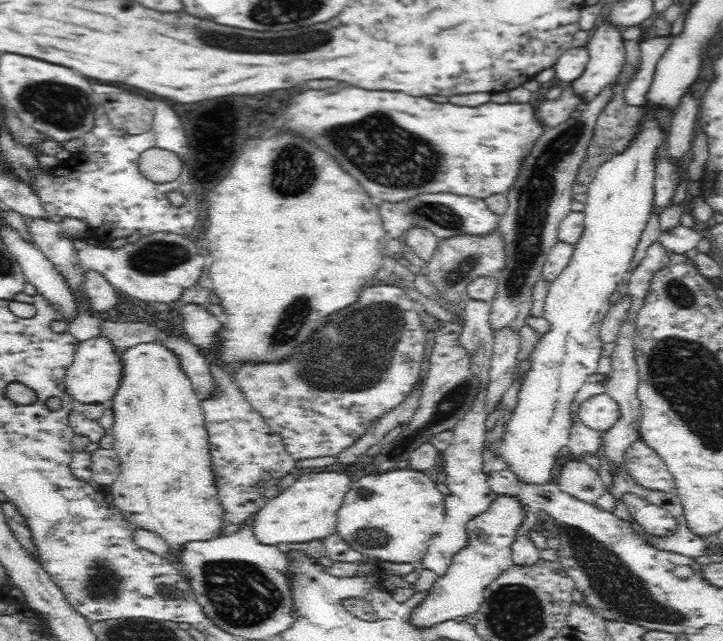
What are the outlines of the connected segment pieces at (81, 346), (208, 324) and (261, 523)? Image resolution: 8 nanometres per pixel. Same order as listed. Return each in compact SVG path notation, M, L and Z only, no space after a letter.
M104 337L79 341L71 363L64 369L64 376L61 378L62 390L74 403L105 405L117 387L119 366L117 355L113 354L110 343Z
M198 305L183 307L184 337L202 350L212 350L215 332L219 329L219 320L212 318Z
M313 471L299 476L287 488L267 500L247 520L249 530L260 544L290 544L290 542L310 542L334 533L337 523L337 508L342 495L351 483L351 478L339 471Z

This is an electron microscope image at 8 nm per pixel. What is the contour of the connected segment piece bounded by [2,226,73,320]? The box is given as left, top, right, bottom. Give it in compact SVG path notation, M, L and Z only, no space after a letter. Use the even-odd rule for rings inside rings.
M10 226L2 228L2 237L8 251L16 257L26 280L35 285L38 293L56 303L66 317L71 317L73 302L64 287L60 274L52 268L51 262L37 249L25 242Z

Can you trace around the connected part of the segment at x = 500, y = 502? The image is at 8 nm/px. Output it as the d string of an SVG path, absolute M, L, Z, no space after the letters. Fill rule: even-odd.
M500 495L492 502L486 512L467 522L465 529L469 538L468 546L453 556L446 574L436 580L430 589L430 594L419 603L416 611L412 614L413 622L415 624L434 624L434 622L440 622L440 620L465 619L471 616L483 601L482 589L503 570L513 565L510 562L509 546L524 520L524 514L526 514L526 511L522 510L522 504L518 500Z

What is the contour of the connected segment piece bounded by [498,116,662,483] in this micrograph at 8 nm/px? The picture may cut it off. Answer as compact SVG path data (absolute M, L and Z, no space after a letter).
M649 118L644 122L638 139L628 151L616 156L612 161L600 164L594 173L589 175L584 196L583 225L580 236L574 243L568 264L561 268L560 274L546 288L544 296L543 317L549 322L550 328L541 334L538 344L530 354L532 364L526 372L526 378L518 390L518 400L510 420L504 422L503 440L499 452L508 461L509 470L522 477L524 481L534 483L554 482L556 454L565 446L568 436L569 414L568 407L573 394L584 384L587 376L595 373L597 362L600 360L602 343L597 339L597 328L603 320L605 312L611 307L609 296L617 291L619 284L628 278L630 262L634 258L636 246L642 230L650 218L651 187L654 178L654 163L652 156L656 145L662 142L659 130Z

